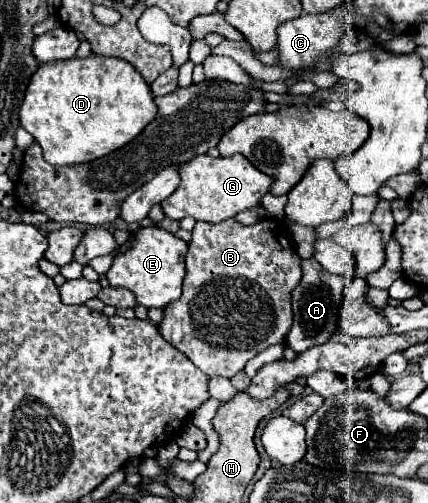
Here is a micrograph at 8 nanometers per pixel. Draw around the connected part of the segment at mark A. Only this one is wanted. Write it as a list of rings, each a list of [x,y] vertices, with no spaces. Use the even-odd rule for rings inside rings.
[[[313,257],[301,259],[301,269],[303,269],[303,277],[299,285],[291,291],[295,319],[293,319],[291,331],[287,333],[287,347],[293,349],[295,353],[301,353],[303,349],[329,341],[331,335],[339,329],[339,309],[345,297],[345,287],[347,287],[345,277],[333,275],[321,269],[321,265]]]

